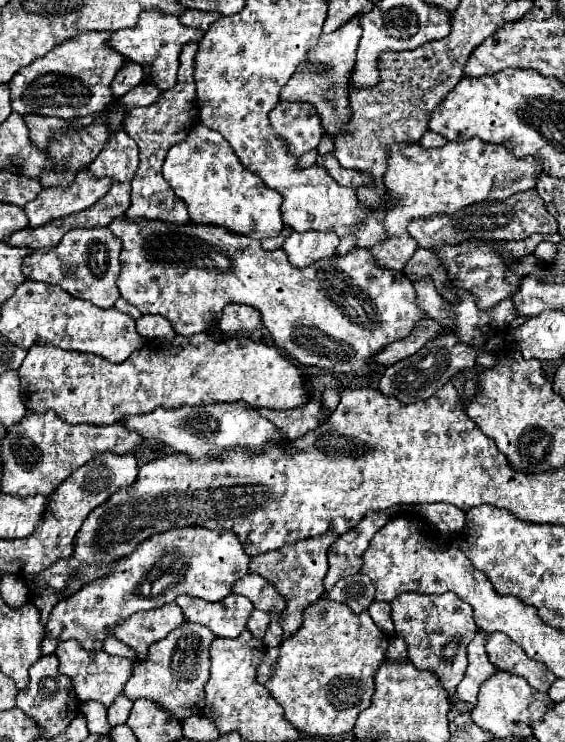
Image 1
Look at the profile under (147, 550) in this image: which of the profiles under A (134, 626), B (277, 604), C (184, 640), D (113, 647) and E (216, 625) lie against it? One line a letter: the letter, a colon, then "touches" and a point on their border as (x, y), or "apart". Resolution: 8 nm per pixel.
A: touches (138, 611)
B: touches (238, 579)
C: apart
D: touches (105, 641)
E: touches (201, 598)

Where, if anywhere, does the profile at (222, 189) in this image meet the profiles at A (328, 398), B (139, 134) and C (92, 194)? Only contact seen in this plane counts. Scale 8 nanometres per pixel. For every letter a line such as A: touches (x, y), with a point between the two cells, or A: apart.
A: apart
B: touches (166, 179)
C: apart

